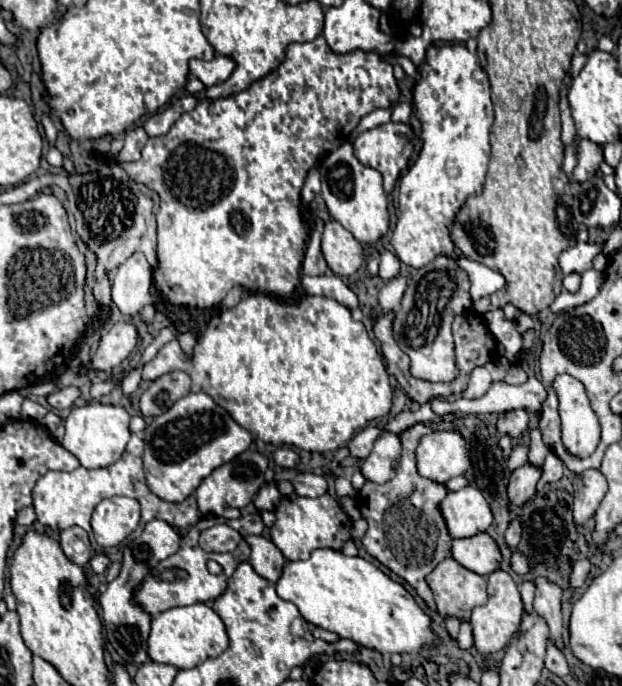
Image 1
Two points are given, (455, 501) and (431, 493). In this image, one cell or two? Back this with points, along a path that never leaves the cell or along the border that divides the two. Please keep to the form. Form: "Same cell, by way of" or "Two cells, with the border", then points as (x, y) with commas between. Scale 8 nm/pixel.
Two cells, with the border (449, 491), (448, 495), (443, 497), (443, 500), (438, 504), (438, 508), (446, 523), (448, 534), (453, 539)

